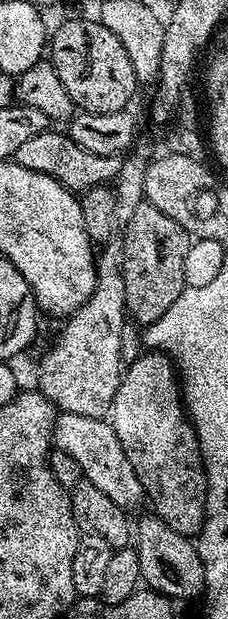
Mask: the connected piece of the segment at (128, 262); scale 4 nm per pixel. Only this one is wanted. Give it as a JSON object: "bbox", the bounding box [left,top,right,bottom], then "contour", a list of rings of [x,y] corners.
{"bbox":[124,203,189,327],"contour":[[[143,203],[134,211],[125,235],[124,277],[127,316],[137,326],[147,327],[162,319],[170,311],[170,303],[184,294],[183,271],[189,244],[187,231],[157,207]]]}

